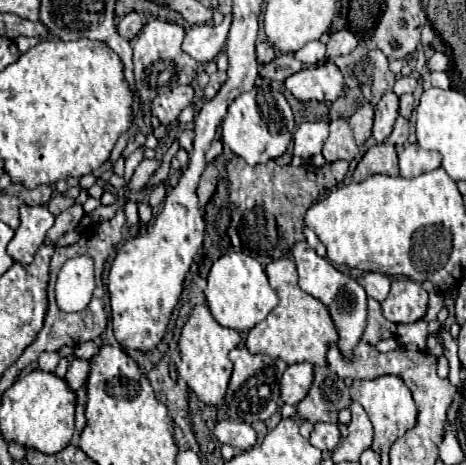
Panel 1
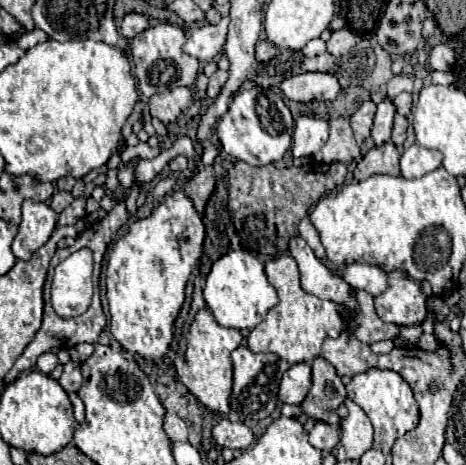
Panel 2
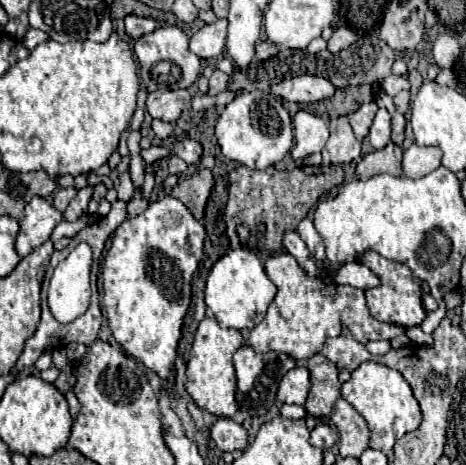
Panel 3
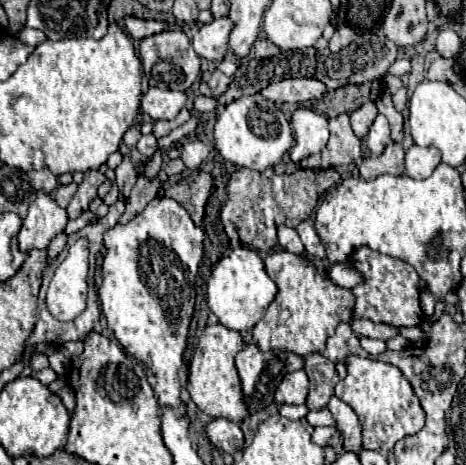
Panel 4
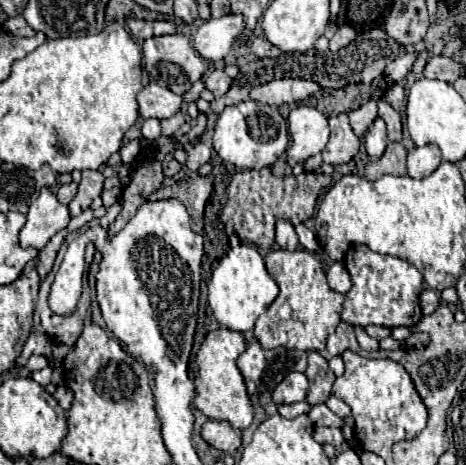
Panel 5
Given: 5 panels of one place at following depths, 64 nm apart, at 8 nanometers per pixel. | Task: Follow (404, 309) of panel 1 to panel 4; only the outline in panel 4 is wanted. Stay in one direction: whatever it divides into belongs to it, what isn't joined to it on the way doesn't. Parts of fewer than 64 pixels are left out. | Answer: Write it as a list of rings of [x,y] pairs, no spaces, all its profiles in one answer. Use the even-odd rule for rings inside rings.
[[[368,246],[358,248],[350,256],[350,266],[362,276],[362,282],[352,288],[354,294],[354,308],[352,318],[356,320],[372,320],[372,322],[384,322],[390,326],[418,326],[424,320],[422,308],[420,308],[420,276],[404,260],[380,254],[370,250]]]

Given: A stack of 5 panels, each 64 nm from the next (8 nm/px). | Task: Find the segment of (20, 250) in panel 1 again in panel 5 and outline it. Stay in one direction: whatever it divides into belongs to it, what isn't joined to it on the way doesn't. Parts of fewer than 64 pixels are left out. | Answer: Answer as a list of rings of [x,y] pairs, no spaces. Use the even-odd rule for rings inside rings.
[[[42,188],[40,196],[30,204],[26,224],[20,230],[20,244],[24,248],[44,248],[48,240],[70,222],[68,206],[60,204],[50,188]]]

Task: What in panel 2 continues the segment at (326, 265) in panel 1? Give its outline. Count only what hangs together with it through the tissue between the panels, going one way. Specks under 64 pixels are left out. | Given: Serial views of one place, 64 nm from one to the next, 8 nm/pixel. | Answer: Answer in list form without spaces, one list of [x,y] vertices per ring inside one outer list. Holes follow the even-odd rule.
[[[294,236],[288,242],[288,250],[294,256],[294,260],[298,262],[300,268],[300,282],[302,288],[318,298],[326,298],[326,300],[334,300],[334,302],[342,302],[346,304],[352,314],[356,316],[356,298],[350,292],[350,286],[336,274],[332,274],[310,250],[310,246],[300,238]]]

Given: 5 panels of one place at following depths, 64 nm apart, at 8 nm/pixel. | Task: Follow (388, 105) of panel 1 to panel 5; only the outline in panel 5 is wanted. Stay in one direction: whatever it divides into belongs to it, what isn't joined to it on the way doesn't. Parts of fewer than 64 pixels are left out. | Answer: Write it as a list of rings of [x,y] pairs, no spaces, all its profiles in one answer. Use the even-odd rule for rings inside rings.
[[[376,118],[374,124],[368,128],[366,136],[364,136],[364,146],[366,146],[366,152],[370,156],[370,160],[376,160],[384,154],[386,146],[388,146],[388,140],[386,140],[386,124],[382,118]]]

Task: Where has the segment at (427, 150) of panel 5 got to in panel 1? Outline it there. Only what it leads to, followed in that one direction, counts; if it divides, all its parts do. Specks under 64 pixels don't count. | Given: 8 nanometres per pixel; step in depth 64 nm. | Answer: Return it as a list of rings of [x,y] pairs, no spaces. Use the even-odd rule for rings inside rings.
[[[418,144],[406,146],[406,148],[398,154],[398,158],[400,158],[400,176],[402,176],[402,178],[414,178],[414,176],[426,174],[426,172],[430,172],[430,170],[440,168],[440,162],[442,162],[440,152],[424,150],[424,148],[420,148]]]

